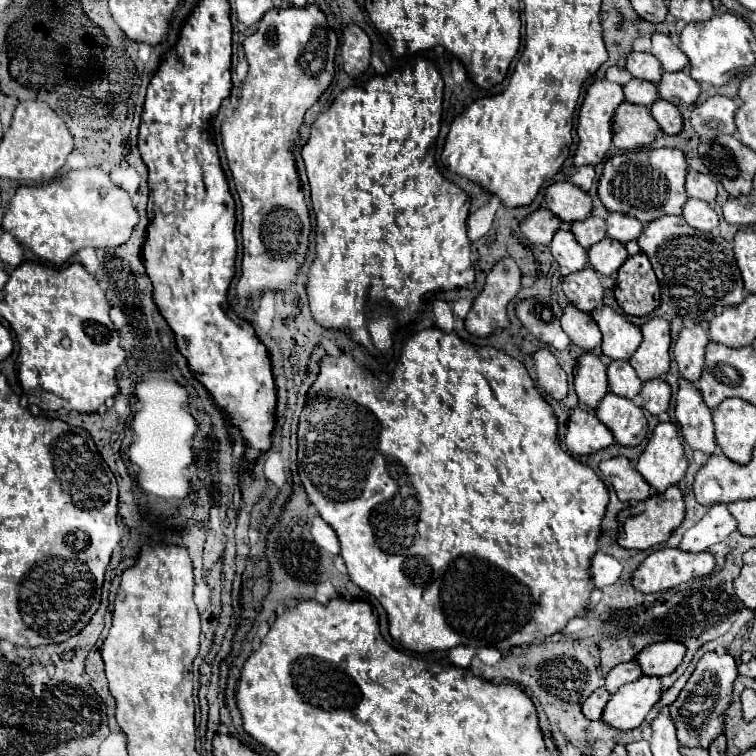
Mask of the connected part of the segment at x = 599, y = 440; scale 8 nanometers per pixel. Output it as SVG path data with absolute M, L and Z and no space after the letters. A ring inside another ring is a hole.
M582 407L572 409L564 443L574 455L590 455L614 443L612 431L598 417Z

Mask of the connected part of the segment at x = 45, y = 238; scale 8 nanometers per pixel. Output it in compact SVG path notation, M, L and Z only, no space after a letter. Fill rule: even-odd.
M98 167L68 171L66 177L46 185L22 185L10 199L2 229L32 249L38 257L64 265L76 251L84 247L120 247L138 223L138 211L122 187L114 185L106 171Z

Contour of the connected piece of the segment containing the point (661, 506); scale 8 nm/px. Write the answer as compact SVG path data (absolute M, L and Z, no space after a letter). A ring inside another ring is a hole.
M672 485L664 493L656 493L656 495L648 497L646 501L634 503L632 507L624 509L618 515L620 535L618 535L616 541L618 541L620 547L626 547L626 549L650 549L650 547L656 547L656 545L670 539L670 535L684 521L684 515L686 515L686 507L684 507L682 491L676 485Z

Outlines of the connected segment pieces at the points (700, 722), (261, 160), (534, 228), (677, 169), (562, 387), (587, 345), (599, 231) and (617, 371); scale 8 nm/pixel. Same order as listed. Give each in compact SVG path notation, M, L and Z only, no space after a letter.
M706 653L698 661L694 673L680 691L678 699L670 705L680 745L708 749L710 743L724 733L724 713L732 703L732 685L736 677L738 677L738 667L734 657L728 653Z
M316 5L306 7L286 7L268 11L260 23L258 31L244 41L246 59L250 65L248 77L242 85L240 105L234 115L222 123L224 131L224 151L228 167L234 177L238 197L242 201L242 277L236 285L238 299L260 295L266 289L286 289L304 263L310 239L310 215L304 203L304 191L296 173L296 163L292 155L292 145L304 123L304 113L320 99L334 79L334 55L338 47L336 31L330 29L326 13Z
M540 207L520 223L520 229L530 243L548 245L554 233L560 229L560 219L550 209Z
M662 147L662 149L642 149L642 151L628 151L622 155L614 155L604 163L604 171L598 181L598 197L608 211L628 213L628 215L636 217L638 221L642 221L644 225L654 219L660 219L664 215L680 215L684 201L688 199L686 189L684 189L686 171L688 171L688 163L680 149Z
M538 349L534 353L534 363L536 363L536 375L538 375L538 385L552 395L554 399L564 399L566 397L566 373L560 367L558 359L550 349Z
M568 305L562 315L562 327L570 335L572 343L578 345L584 351L594 351L602 343L602 333L598 325L594 325L594 319L590 313L574 309L574 305Z
M590 215L584 221L574 221L572 223L572 233L574 233L576 241L584 249L590 249L596 241L600 241L600 239L606 237L606 221L600 219L600 217Z
M612 361L608 367L608 383L612 393L628 399L636 397L644 385L628 361Z

